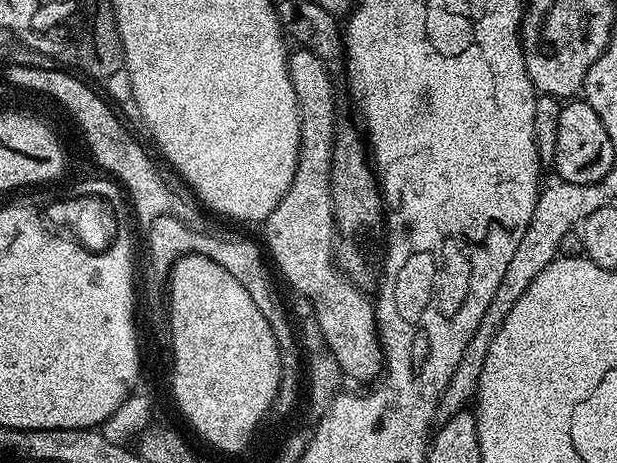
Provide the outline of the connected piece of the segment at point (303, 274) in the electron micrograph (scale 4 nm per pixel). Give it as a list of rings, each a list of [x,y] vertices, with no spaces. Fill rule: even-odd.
[[[297,49],[297,50],[294,50],[294,52],[292,52],[292,54],[289,55],[289,76],[291,77],[291,85],[295,89],[295,97],[297,98],[297,104],[299,105],[299,109],[301,110],[301,152],[299,153],[299,157],[297,158],[297,172],[295,173],[295,177],[291,181],[291,185],[287,189],[287,193],[285,194],[283,198],[281,198],[281,200],[279,201],[279,205],[275,205],[275,209],[269,215],[269,218],[264,220],[263,228],[265,227],[265,241],[263,240],[263,243],[264,243],[264,246],[267,248],[268,254],[271,256],[271,259],[272,259],[271,254],[273,254],[273,259],[275,262],[277,262],[277,265],[275,264],[276,270],[278,271],[279,269],[282,271],[283,274],[285,274],[286,281],[289,282],[290,285],[293,286],[294,289],[297,290],[298,293],[301,294],[303,298],[310,299],[310,301],[313,302],[314,312],[312,311],[312,314],[315,316],[317,320],[319,329],[323,333],[323,337],[327,341],[327,345],[331,349],[331,353],[335,357],[335,361],[339,361],[339,369],[341,370],[342,376],[344,376],[346,380],[354,379],[354,381],[357,383],[365,383],[364,385],[369,385],[369,384],[372,384],[374,380],[376,380],[378,376],[382,374],[382,371],[383,371],[383,352],[381,349],[381,338],[377,336],[377,312],[375,310],[375,303],[374,303],[374,300],[370,298],[370,296],[369,296],[369,299],[367,296],[365,296],[368,294],[366,294],[366,292],[362,290],[362,288],[356,287],[355,284],[353,284],[353,282],[351,282],[350,279],[347,278],[345,274],[343,274],[343,272],[341,272],[340,266],[338,266],[338,264],[335,262],[335,240],[337,238],[337,220],[334,219],[333,217],[333,198],[331,197],[331,169],[333,168],[333,140],[339,130],[339,122],[337,123],[337,95],[335,92],[333,92],[333,79],[331,76],[329,76],[330,64],[326,62],[326,60],[320,59],[320,57],[318,57],[318,55],[316,55],[315,53],[311,53],[310,51],[306,51],[304,49]]]

